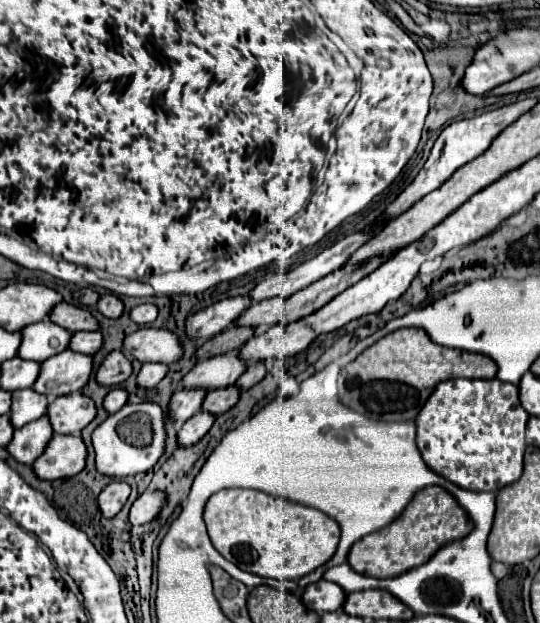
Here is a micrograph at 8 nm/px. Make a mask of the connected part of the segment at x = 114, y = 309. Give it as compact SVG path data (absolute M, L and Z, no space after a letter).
M106 293L106 295L102 295L100 301L98 301L98 311L100 311L104 317L108 317L108 319L118 319L118 317L122 315L122 311L124 311L124 305L122 305L122 301L120 301L116 295Z

